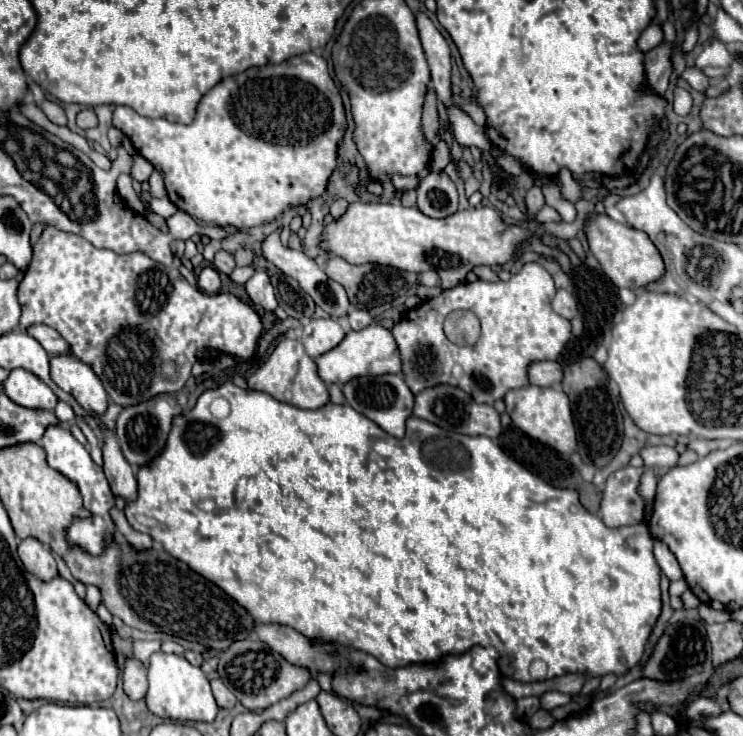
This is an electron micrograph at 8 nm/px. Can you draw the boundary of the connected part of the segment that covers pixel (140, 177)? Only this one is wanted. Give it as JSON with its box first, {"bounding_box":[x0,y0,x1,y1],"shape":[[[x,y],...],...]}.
{"bounding_box":[132,157,154,181],"shape":[[[138,157],[138,159],[134,159],[134,165],[132,165],[132,177],[136,179],[136,181],[148,181],[148,177],[152,175],[152,171],[154,171],[154,167],[146,161],[146,159],[142,159],[142,157]]]}

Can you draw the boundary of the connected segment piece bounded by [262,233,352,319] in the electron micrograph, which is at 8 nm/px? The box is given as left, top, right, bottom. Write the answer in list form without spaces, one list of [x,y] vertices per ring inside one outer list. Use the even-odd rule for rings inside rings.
[[[272,233],[272,235],[268,235],[268,237],[264,239],[264,243],[262,243],[262,253],[264,253],[264,257],[266,257],[270,263],[274,263],[284,275],[296,279],[296,281],[300,283],[300,289],[304,289],[304,291],[314,299],[314,303],[316,303],[320,309],[324,309],[332,319],[340,319],[340,317],[346,317],[346,315],[350,313],[352,305],[350,305],[350,301],[348,301],[348,295],[346,295],[344,287],[342,287],[340,283],[332,281],[332,279],[318,267],[318,263],[316,263],[314,259],[310,259],[308,255],[304,255],[302,251],[294,251],[294,249],[282,247],[278,233]]]

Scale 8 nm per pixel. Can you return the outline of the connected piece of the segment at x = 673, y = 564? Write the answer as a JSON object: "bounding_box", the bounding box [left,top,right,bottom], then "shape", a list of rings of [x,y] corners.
{"bounding_box":[654,541,682,581],"shape":[[[654,541],[654,559],[660,567],[660,571],[670,579],[670,581],[676,581],[676,579],[682,579],[682,569],[676,561],[676,557],[670,553],[670,549],[662,543],[662,541]]]}

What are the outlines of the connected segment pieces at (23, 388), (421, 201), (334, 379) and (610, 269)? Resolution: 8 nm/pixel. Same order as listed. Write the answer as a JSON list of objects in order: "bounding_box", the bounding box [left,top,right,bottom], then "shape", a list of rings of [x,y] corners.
[{"bounding_box":[4,369,58,411],"shape":[[[12,369],[4,381],[4,391],[14,403],[28,409],[54,411],[58,401],[54,391],[44,381],[40,381],[40,377],[28,373],[26,369]]]},{"bounding_box":[418,171,458,219],"shape":[[[430,171],[420,185],[418,193],[418,209],[434,219],[448,217],[458,209],[458,191],[456,185],[444,171]]]},{"bounding_box":[316,323,402,383],"shape":[[[372,323],[360,331],[348,331],[346,337],[330,349],[328,353],[320,355],[316,359],[318,365],[318,375],[324,383],[346,383],[354,377],[360,375],[384,375],[384,373],[402,373],[402,361],[400,361],[400,351],[398,345],[392,337],[392,331]]]},{"bounding_box":[584,213,664,289],"shape":[[[590,213],[584,223],[584,233],[588,237],[592,255],[598,259],[602,271],[616,287],[642,289],[646,283],[656,281],[664,275],[664,261],[644,231],[626,227],[604,213]]]}]

